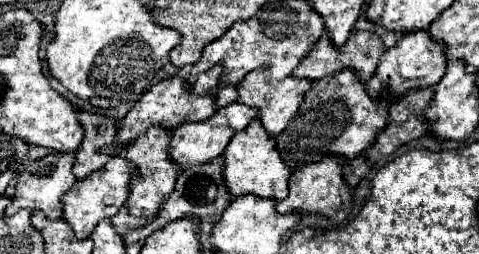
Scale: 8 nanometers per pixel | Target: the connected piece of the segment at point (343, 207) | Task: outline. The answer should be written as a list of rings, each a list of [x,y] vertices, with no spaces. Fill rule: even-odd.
[[[326,156],[320,162],[308,164],[306,168],[298,168],[290,176],[290,194],[282,202],[276,202],[278,214],[288,212],[300,212],[300,214],[322,214],[332,220],[334,226],[338,226],[348,214],[352,206],[352,188],[342,178],[342,160],[336,156]]]

